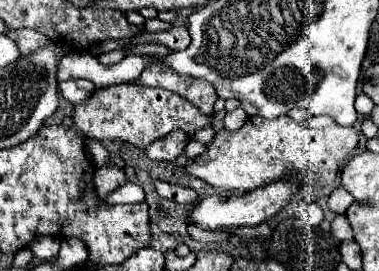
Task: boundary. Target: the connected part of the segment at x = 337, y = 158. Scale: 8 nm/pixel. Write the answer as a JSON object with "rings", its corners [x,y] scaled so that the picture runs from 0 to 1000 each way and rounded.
{"rings":[[[741,424],[731,439],[699,439],[699,432],[657,432],[652,454],[631,483],[578,483],[562,513],[562,528],[546,542],[536,572],[520,572],[488,609],[488,646],[530,661],[573,697],[588,705],[668,705],[699,675],[715,675],[726,661],[747,661],[763,646],[799,638],[799,697],[836,697],[847,661],[858,661],[858,683],[873,683],[884,653],[900,631],[900,609],[910,609],[931,572],[942,572],[947,542],[947,498],[931,469],[900,469],[873,432],[815,432],[799,454],[778,454],[768,432]]]}

